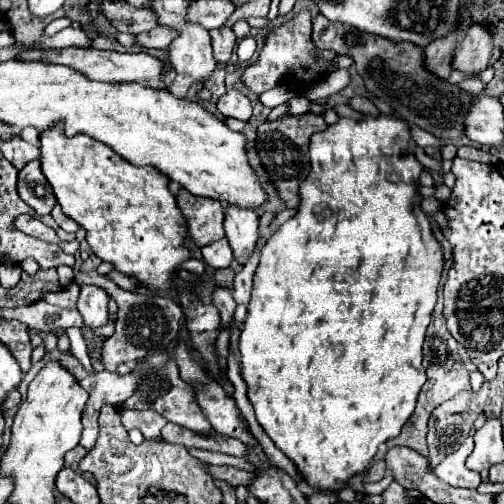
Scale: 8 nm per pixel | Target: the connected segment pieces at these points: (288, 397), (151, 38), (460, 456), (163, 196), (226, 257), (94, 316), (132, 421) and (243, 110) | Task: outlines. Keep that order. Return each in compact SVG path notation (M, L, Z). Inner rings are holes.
M379 113L377 117L373 117L373 115L363 115L363 119L359 119L359 121L355 121L355 119L337 119L337 123L329 125L325 131L313 133L311 143L309 143L311 171L309 171L307 179L299 185L299 197L301 197L301 201L299 201L297 213L295 213L287 223L283 223L283 225L269 237L269 241L265 243L265 247L263 247L263 251L261 251L261 261L259 261L257 271L255 271L255 277L253 277L253 293L251 293L251 301L249 301L249 305L247 305L247 311L249 311L249 313L247 313L247 319L245 319L245 323L243 323L243 331L241 331L241 339L239 339L241 365L243 365L241 377L243 377L245 383L247 383L247 389L249 389L247 395L249 395L249 401L253 403L253 407L255 407L255 415L257 415L259 425L261 425L261 427L265 429L265 433L273 439L273 443L275 443L287 457L291 457L291 459L295 461L297 471L303 475L303 479L305 479L315 491L337 491L337 489L339 489L339 487L335 485L337 481L347 483L347 479L349 479L351 475L365 473L367 467L371 465L369 461L373 461L373 457L375 457L375 453L377 453L377 447L379 447L381 443L397 437L399 431L401 431L401 427L405 425L405 421L413 415L417 397L419 397L421 387L423 387L423 383L425 383L425 367L423 367L423 363L421 363L421 359L423 359L421 347L423 347L423 341L425 341L425 331L427 331L427 327L429 327L429 323L431 323L433 307L435 307L435 303L437 303L437 287L439 287L439 281L441 281L445 257L443 257L443 247L441 247L441 243L439 243L439 241L435 239L435 235L433 235L431 223L429 223L427 215L425 215L423 209L421 209L421 199L423 199L423 197L421 197L421 193L419 193L419 191L421 191L419 175L421 175L421 171L423 171L423 165L421 165L421 163L417 161L417 157L415 157L415 151L413 151L415 147L417 147L417 143L415 143L415 139L413 139L413 135L411 135L409 125L407 125L403 119L397 119L397 117L393 117L393 115L383 115L383 113ZM391 175L397 175L397 181L391 181L391 179L389 179Z
M157 25L155 29L151 29L147 33L139 33L137 35L137 43L143 45L143 47L167 49L175 37L177 37L177 31L173 27L161 27L161 25Z
M467 437L465 443L461 445L461 449L447 455L437 467L431 467L431 473L443 479L447 485L475 489L481 483L481 477L479 477L479 473L469 471L465 467L465 459L469 457L471 451L473 451L473 437Z
M51 127L49 131L41 133L41 169L51 183L63 213L87 231L87 243L101 261L113 263L117 271L137 279L137 285L149 289L151 293L167 295L175 287L173 277L177 275L179 265L191 257L191 251L185 247L183 235L187 221L175 205L175 197L167 189L169 179L163 173L159 173L155 167L131 165L109 145L95 141L89 135L67 137L63 135L61 127Z
M223 237L219 241L213 241L205 247L201 247L201 253L203 253L203 259L209 267L213 269L223 269L223 267L229 267L231 261L233 261L233 253L231 253L231 247L229 247L229 241Z
M83 285L79 301L77 301L77 309L83 317L83 323L89 325L91 329L105 327L109 323L107 303L109 303L109 295L101 287Z
M119 407L119 411L121 411L121 419L125 423L125 429L137 427L145 435L145 439L159 439L161 429L167 425L167 419L153 409L131 411L131 409L125 409L125 407Z
M231 89L217 99L217 111L225 117L235 117L235 119L247 121L251 117L251 103L241 91Z

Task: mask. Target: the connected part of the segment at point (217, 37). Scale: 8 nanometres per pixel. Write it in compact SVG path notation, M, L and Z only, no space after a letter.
M213 29L211 31L211 41L213 41L213 55L215 55L215 61L219 65L227 65L231 55L233 55L233 49L237 45L237 37L231 29Z

